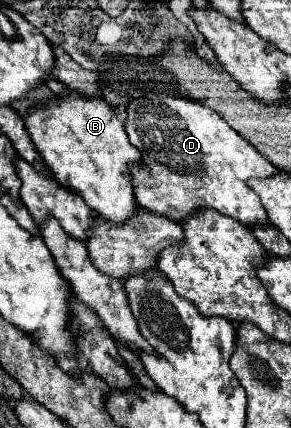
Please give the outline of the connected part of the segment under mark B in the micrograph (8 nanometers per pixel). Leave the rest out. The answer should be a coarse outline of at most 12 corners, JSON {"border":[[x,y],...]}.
{"border":[[73,92],[25,126],[55,180],[101,218],[141,210],[143,166],[107,102]]}

